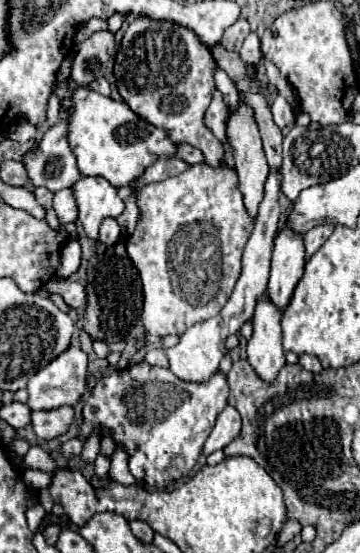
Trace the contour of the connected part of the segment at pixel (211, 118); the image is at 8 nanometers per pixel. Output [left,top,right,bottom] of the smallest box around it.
[204,91,230,147]

